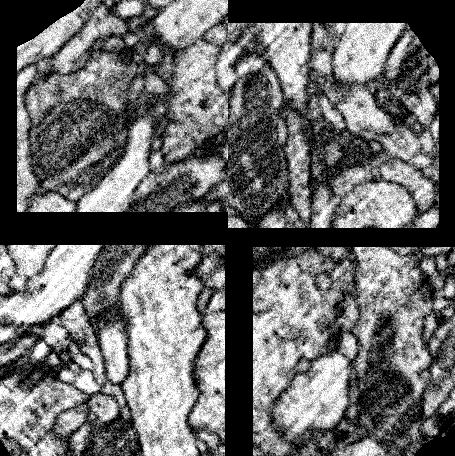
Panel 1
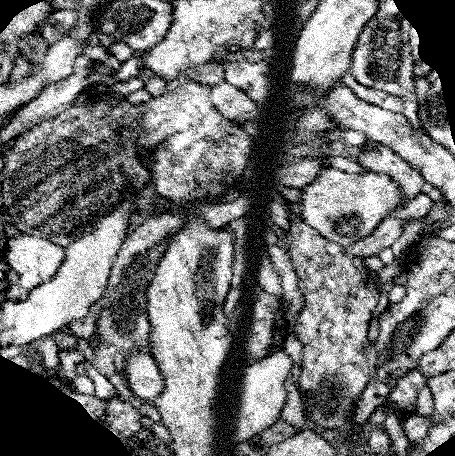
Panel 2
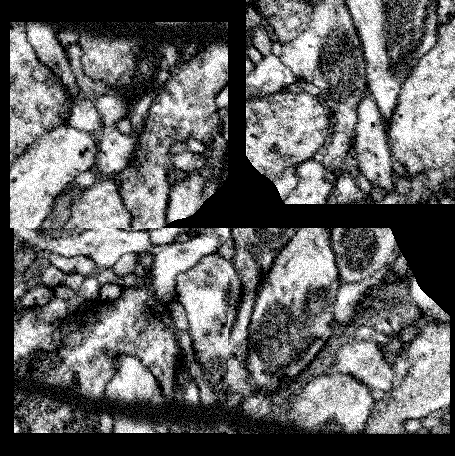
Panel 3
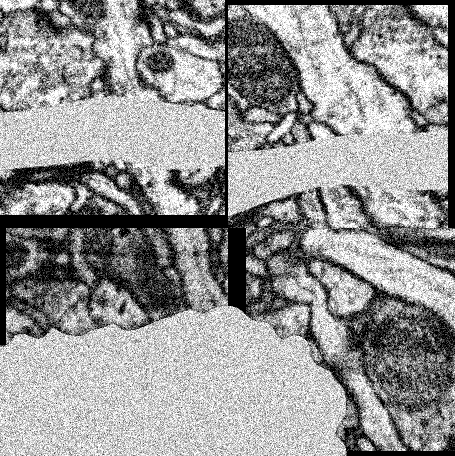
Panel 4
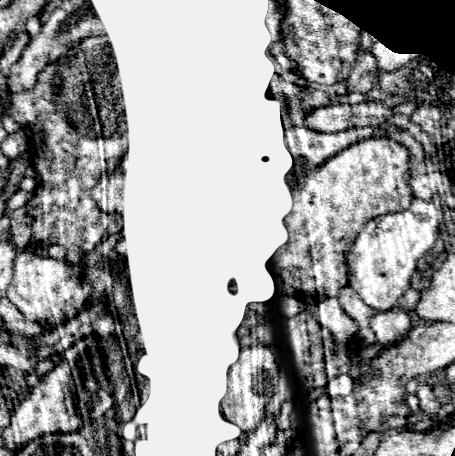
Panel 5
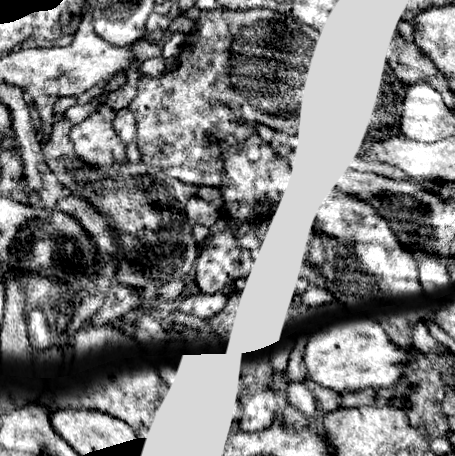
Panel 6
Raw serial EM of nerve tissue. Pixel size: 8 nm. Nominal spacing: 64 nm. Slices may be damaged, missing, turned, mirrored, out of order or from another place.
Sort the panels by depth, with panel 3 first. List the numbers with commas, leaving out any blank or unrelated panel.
3, 5, 6, 2, 1, 4

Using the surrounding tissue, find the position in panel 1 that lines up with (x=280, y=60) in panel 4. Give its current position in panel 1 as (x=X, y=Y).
(x=134, y=453)

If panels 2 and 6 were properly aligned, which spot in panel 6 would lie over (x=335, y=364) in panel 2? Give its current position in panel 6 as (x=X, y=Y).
(x=260, y=391)

